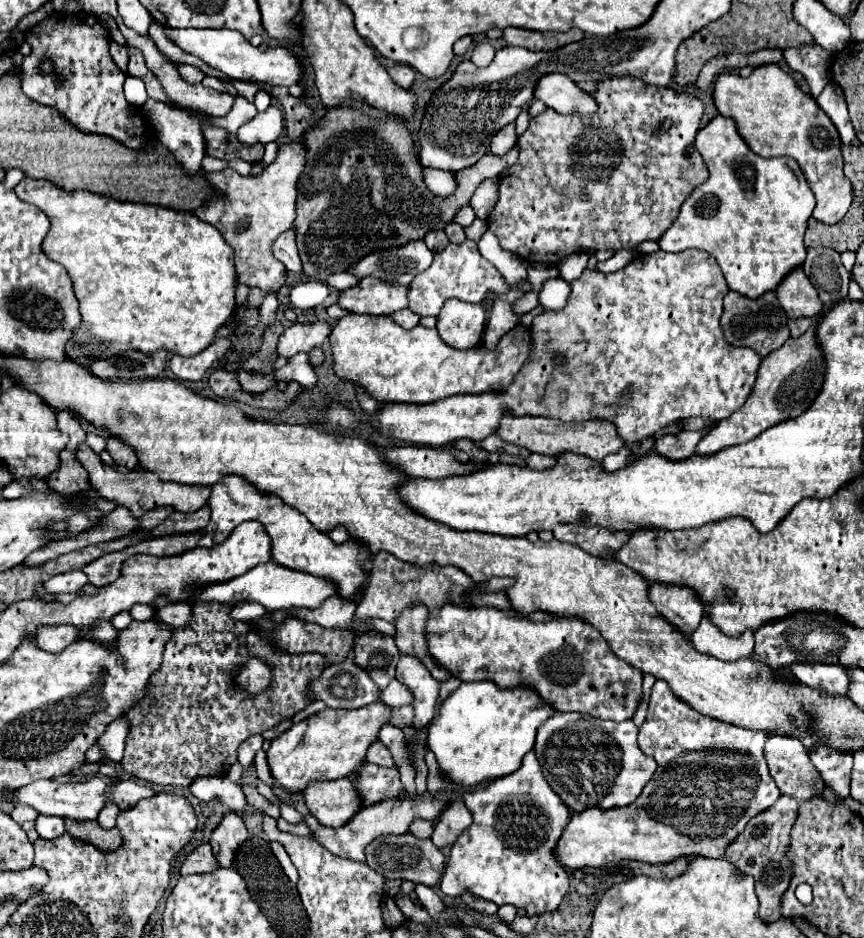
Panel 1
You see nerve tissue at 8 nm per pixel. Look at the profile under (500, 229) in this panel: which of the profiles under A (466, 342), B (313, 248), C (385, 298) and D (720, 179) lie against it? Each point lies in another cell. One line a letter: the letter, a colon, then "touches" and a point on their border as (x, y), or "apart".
A: apart
B: touches (511, 163)
C: apart
D: touches (694, 186)

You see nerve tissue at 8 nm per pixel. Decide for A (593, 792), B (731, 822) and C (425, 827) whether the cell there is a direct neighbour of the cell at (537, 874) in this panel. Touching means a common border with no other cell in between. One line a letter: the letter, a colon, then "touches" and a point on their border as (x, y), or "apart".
A: touches (549, 784)
B: touches (557, 843)
C: apart

